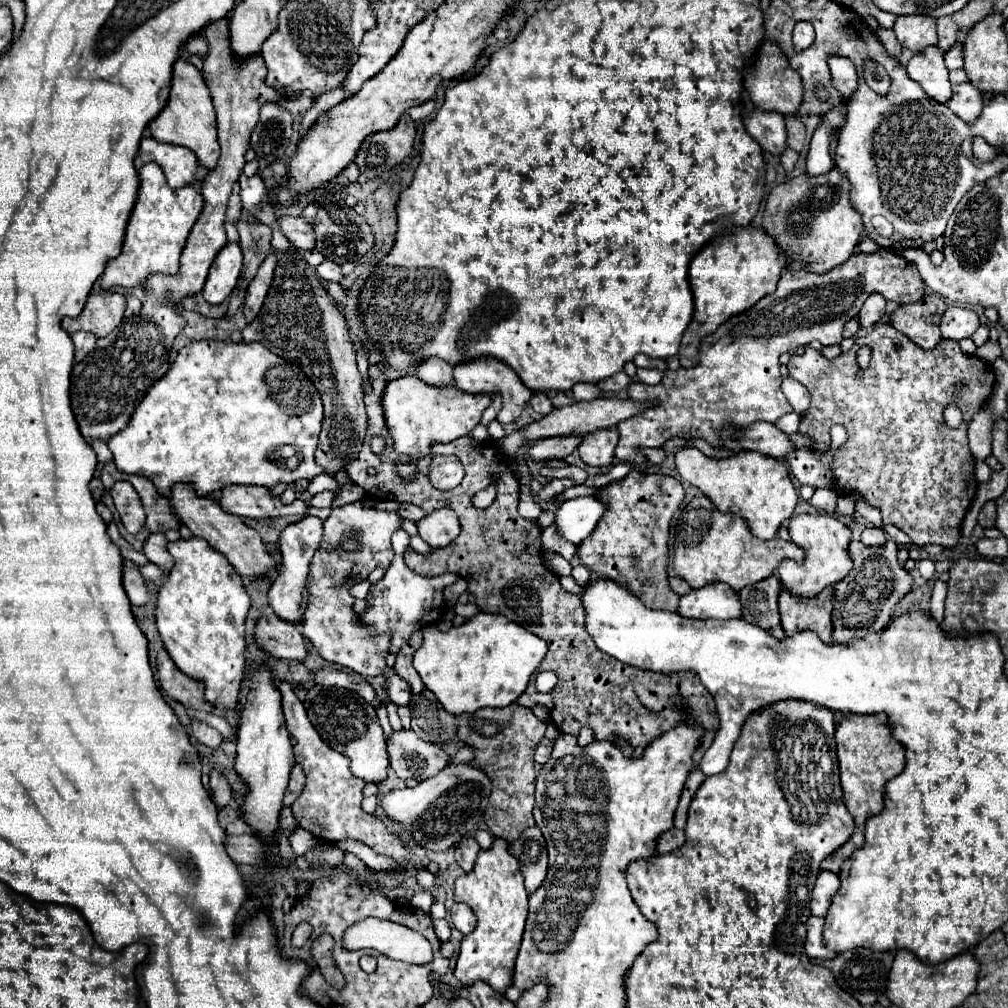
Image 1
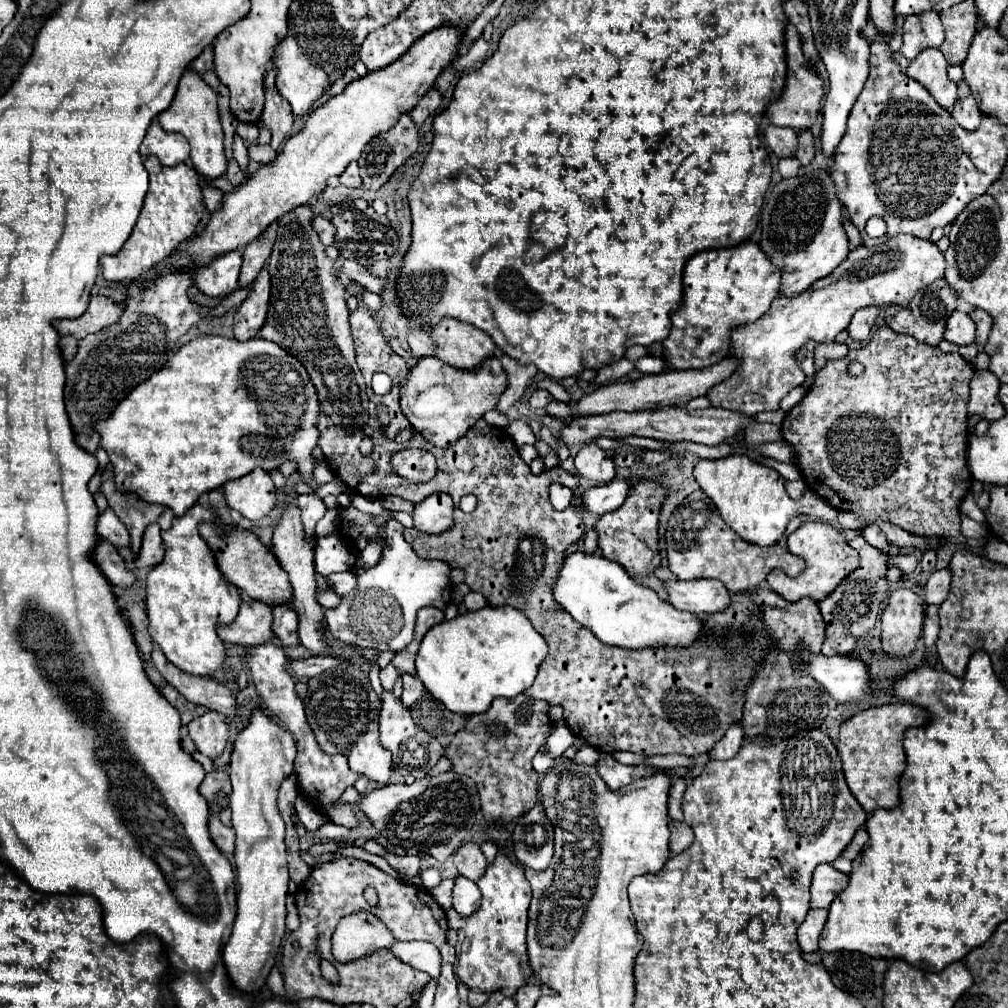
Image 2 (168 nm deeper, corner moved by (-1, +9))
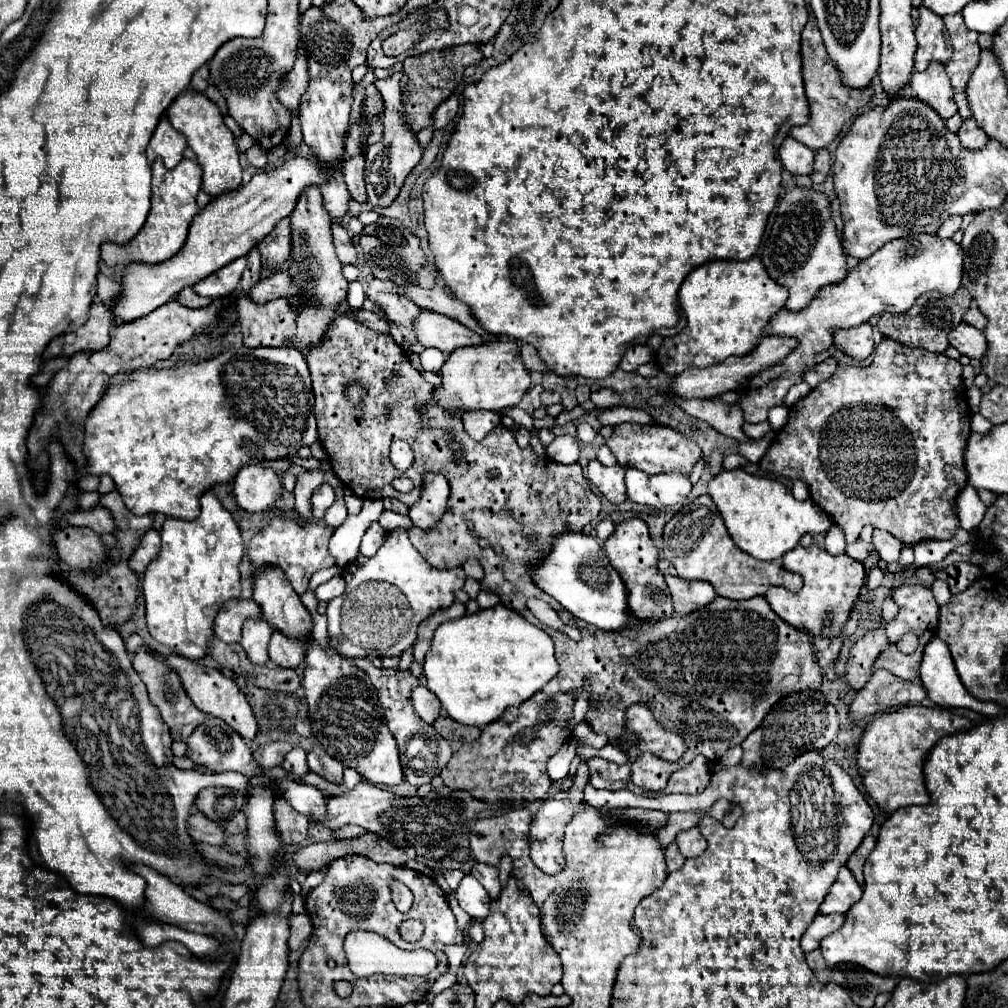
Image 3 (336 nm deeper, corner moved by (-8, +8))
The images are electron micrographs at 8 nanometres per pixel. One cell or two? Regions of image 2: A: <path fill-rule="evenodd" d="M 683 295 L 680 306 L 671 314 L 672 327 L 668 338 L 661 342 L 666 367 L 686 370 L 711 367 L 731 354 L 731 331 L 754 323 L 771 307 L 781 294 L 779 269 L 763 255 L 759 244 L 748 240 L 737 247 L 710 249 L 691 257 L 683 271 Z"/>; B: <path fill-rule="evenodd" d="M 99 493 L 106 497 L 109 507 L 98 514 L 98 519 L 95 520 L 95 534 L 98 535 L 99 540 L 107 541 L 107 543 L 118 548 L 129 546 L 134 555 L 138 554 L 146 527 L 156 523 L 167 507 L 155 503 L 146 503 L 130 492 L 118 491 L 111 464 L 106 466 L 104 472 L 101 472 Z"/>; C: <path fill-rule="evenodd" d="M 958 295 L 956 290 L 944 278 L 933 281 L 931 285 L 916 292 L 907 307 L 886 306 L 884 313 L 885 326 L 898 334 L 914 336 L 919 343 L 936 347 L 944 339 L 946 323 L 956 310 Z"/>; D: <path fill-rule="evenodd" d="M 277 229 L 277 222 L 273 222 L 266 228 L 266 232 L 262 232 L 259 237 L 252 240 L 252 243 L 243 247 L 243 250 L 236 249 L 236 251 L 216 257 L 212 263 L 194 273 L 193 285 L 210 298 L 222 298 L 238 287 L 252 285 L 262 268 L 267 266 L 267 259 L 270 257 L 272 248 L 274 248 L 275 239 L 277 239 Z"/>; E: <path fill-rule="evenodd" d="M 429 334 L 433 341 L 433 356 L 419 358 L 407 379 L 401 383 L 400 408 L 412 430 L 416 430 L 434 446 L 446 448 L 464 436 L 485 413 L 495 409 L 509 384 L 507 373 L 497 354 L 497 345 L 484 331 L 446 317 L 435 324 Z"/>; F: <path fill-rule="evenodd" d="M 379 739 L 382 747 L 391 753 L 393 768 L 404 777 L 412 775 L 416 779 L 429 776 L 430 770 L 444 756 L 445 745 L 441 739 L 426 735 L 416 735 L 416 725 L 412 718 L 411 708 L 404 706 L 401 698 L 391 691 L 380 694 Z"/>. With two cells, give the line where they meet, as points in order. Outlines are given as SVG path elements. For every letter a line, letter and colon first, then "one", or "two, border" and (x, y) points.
A: one
B: two, border (109, 505), (124, 525), (129, 537), (129, 545)
C: one
D: two, border (243, 250), (242, 262), (238, 273), (239, 286)
E: two, border (497, 354), (488, 356), (472, 368), (460, 368), (432, 356)
F: one

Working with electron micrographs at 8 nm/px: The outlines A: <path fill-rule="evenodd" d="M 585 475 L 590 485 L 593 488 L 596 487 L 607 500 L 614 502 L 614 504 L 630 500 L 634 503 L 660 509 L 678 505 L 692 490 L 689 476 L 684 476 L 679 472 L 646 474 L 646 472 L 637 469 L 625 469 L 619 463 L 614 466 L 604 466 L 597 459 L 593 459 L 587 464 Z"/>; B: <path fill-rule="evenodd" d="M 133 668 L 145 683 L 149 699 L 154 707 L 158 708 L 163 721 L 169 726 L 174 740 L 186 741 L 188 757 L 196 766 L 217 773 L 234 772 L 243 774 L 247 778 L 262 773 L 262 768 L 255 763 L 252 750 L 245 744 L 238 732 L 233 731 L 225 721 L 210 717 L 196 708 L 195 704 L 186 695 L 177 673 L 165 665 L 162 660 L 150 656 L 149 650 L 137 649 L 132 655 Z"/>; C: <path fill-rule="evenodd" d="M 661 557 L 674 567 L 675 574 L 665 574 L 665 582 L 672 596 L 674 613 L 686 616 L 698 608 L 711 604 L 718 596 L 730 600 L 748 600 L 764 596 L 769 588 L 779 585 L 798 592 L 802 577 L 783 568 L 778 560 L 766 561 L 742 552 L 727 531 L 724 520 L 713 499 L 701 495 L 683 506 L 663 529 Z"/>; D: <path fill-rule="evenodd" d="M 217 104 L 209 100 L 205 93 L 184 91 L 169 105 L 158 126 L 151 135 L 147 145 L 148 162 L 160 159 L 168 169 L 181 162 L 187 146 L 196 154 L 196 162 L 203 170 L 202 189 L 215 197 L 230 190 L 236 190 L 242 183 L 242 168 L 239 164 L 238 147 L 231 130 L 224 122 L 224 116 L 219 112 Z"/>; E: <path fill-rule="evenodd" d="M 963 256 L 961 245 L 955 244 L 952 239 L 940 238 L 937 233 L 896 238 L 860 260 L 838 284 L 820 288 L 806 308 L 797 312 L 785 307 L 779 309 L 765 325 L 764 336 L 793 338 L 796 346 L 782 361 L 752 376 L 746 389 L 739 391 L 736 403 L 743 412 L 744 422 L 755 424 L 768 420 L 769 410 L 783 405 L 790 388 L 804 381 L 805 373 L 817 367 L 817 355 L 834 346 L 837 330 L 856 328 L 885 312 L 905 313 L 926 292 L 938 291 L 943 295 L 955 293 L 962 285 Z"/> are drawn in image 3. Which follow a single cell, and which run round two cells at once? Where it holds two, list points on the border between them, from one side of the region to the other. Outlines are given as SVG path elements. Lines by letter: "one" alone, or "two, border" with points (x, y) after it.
A: two, border (626, 469), (624, 479), (626, 499)
B: two, border (209, 716), (186, 738), (186, 741)
C: two, border (675, 573), (677, 576), (685, 579), (706, 579), (717, 590), (718, 595)
D: two, border (165, 114), (168, 121), (184, 135), (188, 145)
E: one

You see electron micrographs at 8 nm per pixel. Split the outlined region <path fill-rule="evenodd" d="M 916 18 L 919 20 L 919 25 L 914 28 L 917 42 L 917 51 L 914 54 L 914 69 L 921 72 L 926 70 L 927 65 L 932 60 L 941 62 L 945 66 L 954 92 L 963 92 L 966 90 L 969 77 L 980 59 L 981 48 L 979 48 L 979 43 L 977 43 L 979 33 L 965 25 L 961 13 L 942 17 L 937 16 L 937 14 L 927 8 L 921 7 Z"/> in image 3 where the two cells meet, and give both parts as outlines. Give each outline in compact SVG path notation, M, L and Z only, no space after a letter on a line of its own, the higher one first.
M921 7L917 16L919 25L914 28L917 51L914 54L914 69L926 70L932 60L946 64L952 56L952 44L942 16Z
M961 13L947 15L943 21L952 44L952 56L944 66L954 92L963 92L980 59L979 33L965 25Z

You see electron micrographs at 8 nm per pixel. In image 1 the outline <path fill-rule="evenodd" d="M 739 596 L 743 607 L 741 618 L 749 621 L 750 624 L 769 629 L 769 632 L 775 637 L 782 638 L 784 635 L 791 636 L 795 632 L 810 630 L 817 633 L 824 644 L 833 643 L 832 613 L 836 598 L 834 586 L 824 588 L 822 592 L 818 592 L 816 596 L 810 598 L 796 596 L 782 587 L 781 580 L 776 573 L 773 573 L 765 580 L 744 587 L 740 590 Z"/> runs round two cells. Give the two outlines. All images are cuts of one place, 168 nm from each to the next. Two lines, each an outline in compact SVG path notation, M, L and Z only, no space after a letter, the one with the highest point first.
M776 573L771 574L765 580L744 587L739 592L743 607L741 618L749 621L750 624L769 629L775 637L784 637L786 632L781 626L778 604L781 590L782 583Z
M834 586L824 588L816 596L796 596L782 587L779 594L781 626L786 636L810 630L817 633L824 644L833 643L832 613L835 604Z

